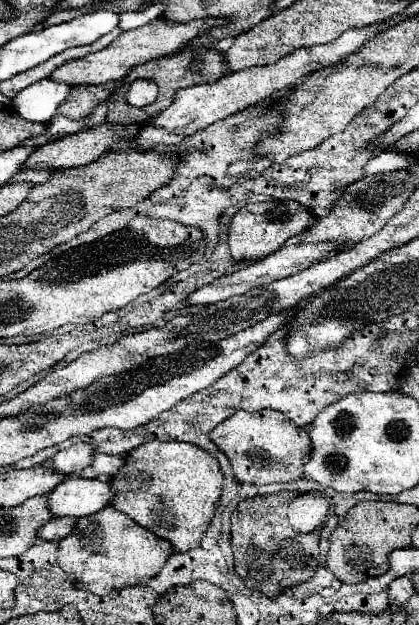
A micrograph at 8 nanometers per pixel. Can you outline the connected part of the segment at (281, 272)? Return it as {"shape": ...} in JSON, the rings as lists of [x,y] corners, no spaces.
{"shape":[[[320,243],[320,245],[286,245],[282,249],[278,249],[276,253],[272,253],[270,257],[262,259],[262,261],[256,261],[256,263],[248,263],[244,265],[242,269],[230,273],[230,275],[224,275],[224,277],[218,277],[214,279],[210,285],[204,285],[192,293],[188,293],[184,297],[184,303],[188,307],[198,307],[198,305],[210,305],[210,303],[218,303],[218,301],[226,301],[234,295],[244,295],[246,291],[254,289],[254,287],[260,287],[260,285],[268,285],[276,279],[284,279],[284,277],[290,277],[298,271],[304,271],[306,267],[318,263],[318,261],[324,261],[332,255],[332,249],[334,245],[332,243]]]}

